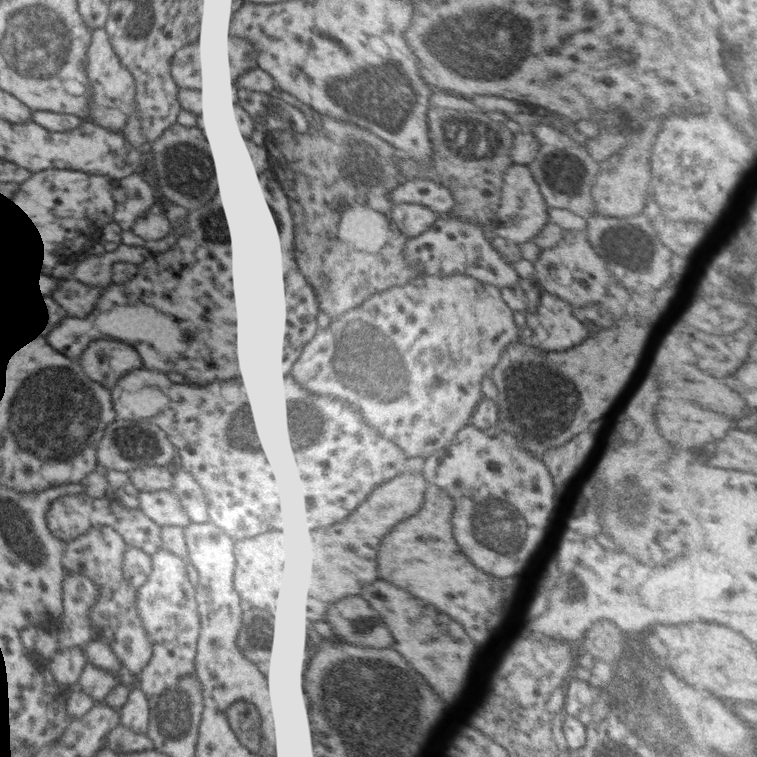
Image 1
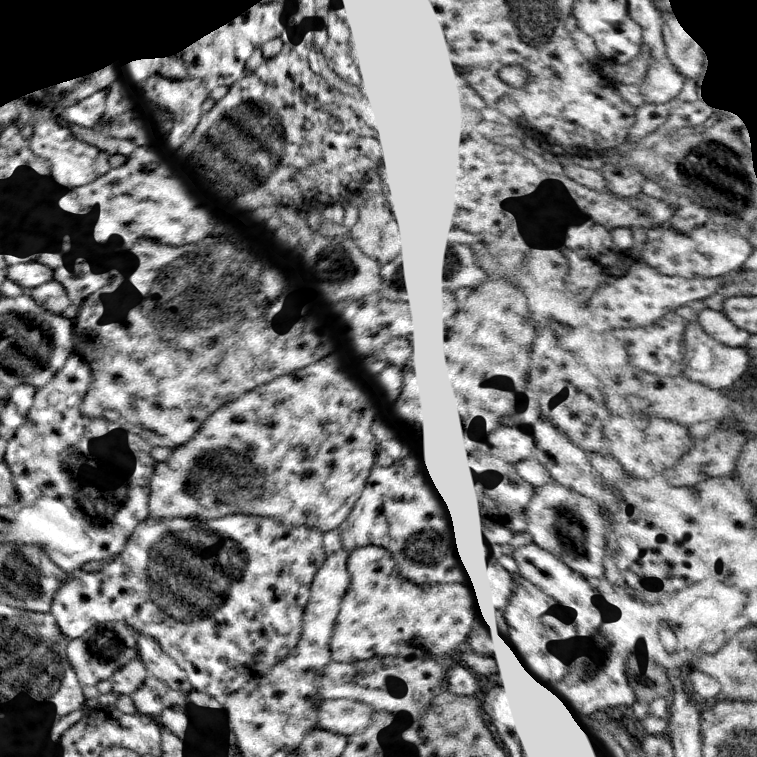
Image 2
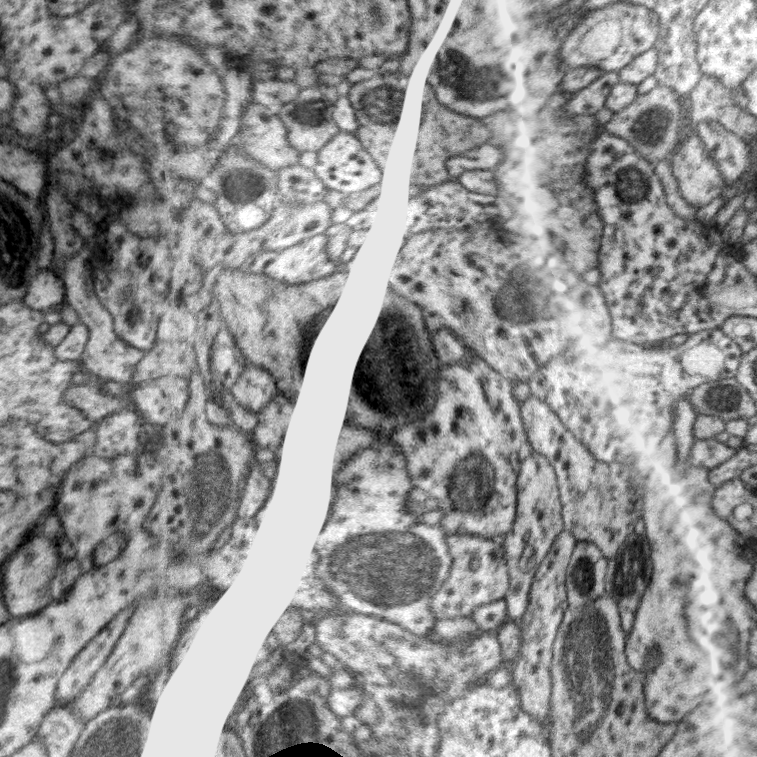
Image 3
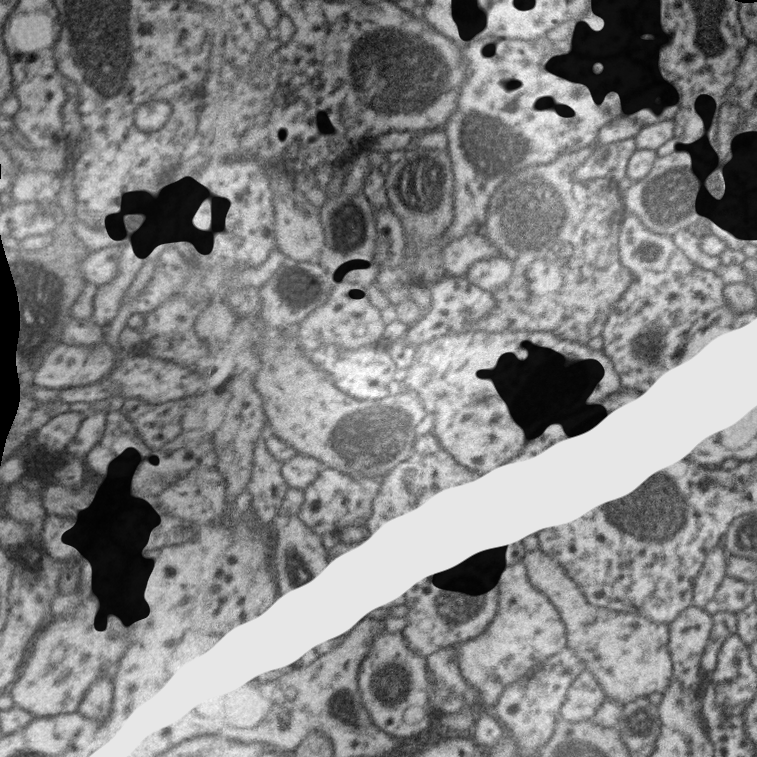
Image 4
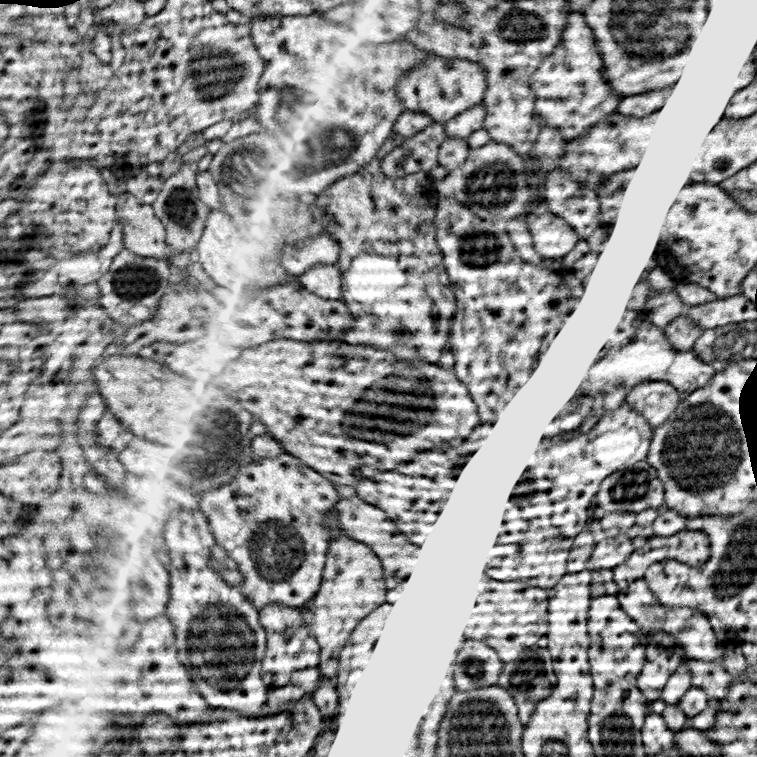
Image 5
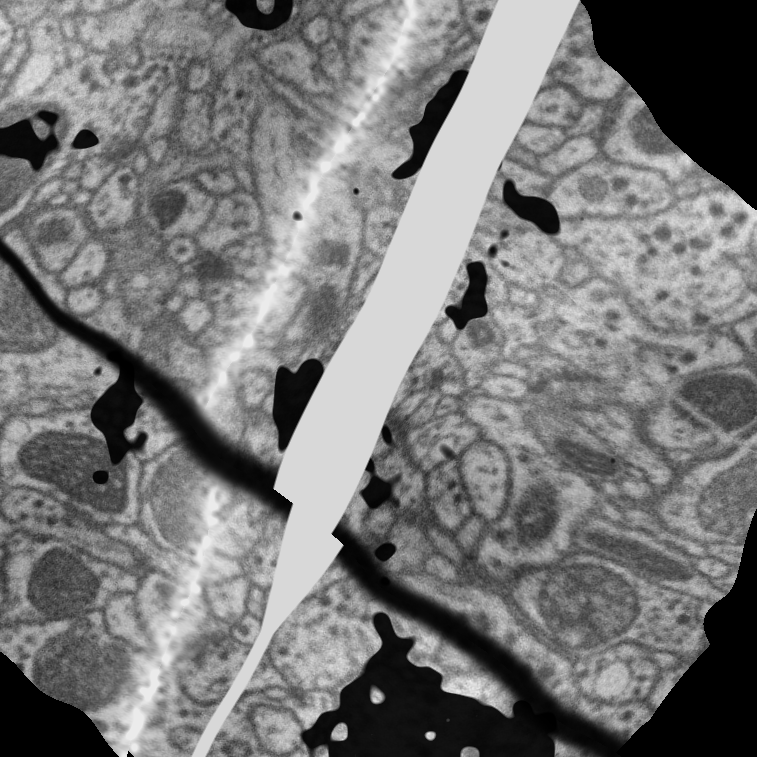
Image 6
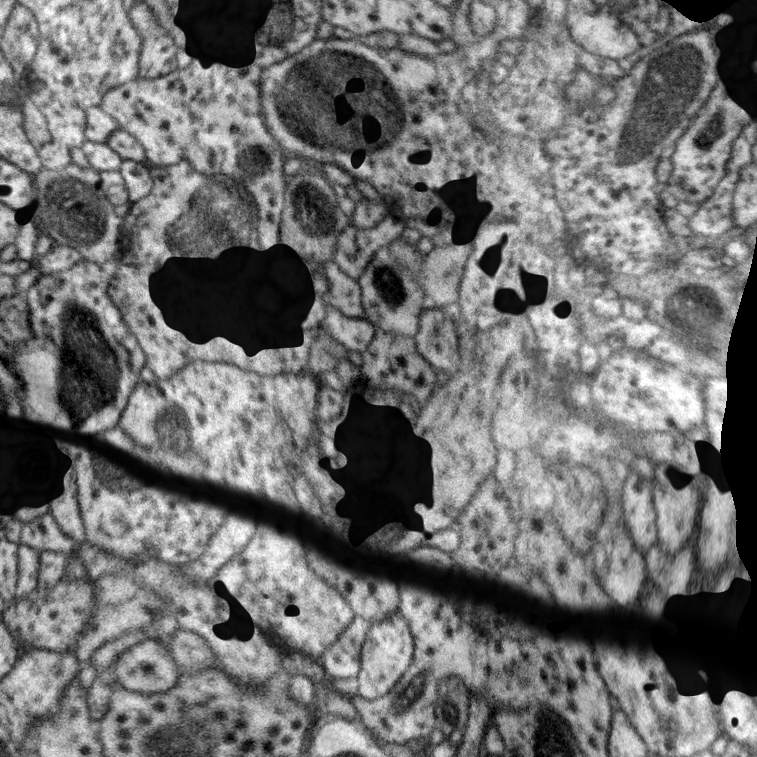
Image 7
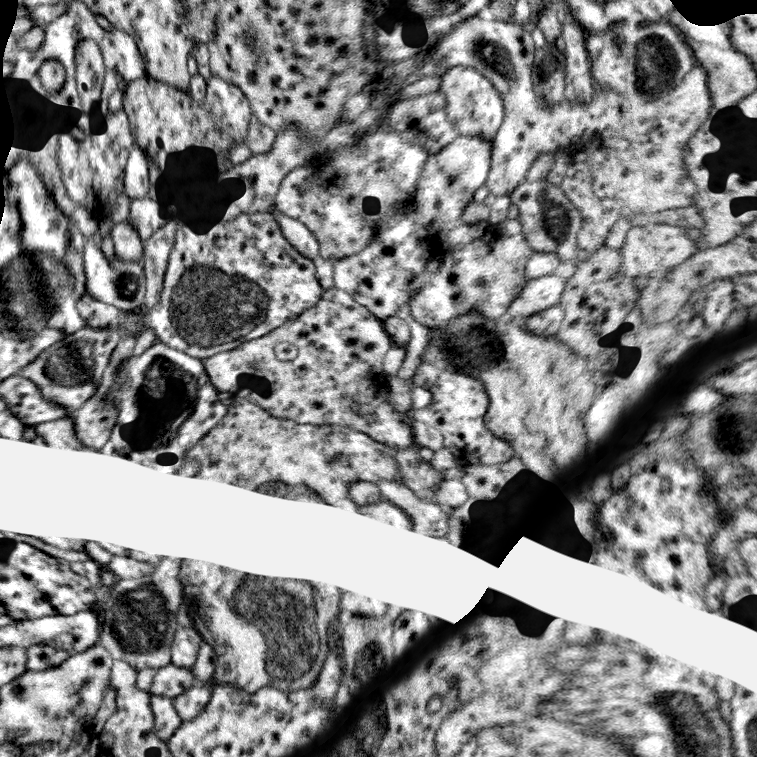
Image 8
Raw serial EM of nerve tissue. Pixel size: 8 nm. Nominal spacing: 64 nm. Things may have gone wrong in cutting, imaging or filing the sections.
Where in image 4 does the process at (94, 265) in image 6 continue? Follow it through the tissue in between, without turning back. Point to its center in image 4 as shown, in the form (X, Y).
(458, 255)

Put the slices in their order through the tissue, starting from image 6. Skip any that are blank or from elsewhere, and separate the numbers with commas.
6, 8, 7, 2, 4, 1, 5, 3

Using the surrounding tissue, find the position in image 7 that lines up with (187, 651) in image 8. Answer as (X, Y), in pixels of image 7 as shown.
(117, 187)

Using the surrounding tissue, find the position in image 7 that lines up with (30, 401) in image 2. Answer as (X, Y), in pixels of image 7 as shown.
(69, 262)

